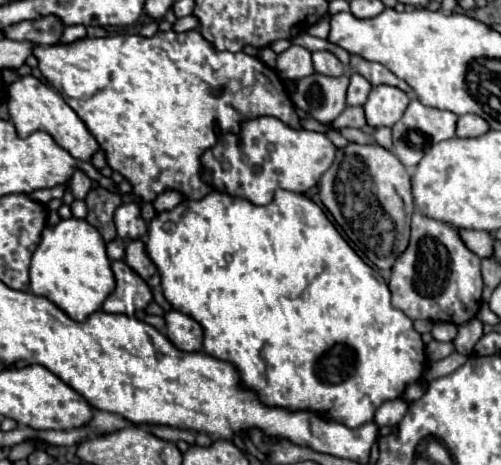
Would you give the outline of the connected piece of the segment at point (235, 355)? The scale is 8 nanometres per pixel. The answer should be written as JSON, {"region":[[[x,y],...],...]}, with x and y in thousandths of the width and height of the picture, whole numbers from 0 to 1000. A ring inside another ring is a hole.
{"region":[[[553,409],[549,426],[537,443],[505,443],[501,434],[485,426],[465,426],[457,417],[417,413],[401,430],[369,430],[353,439],[345,452],[313,460],[297,482],[297,512],[293,512],[293,546],[309,563],[321,589],[321,619],[329,637],[333,619],[333,649],[365,671],[377,675],[385,688],[393,688],[409,710],[405,748],[409,761],[457,778],[473,791],[481,830],[509,843],[513,856],[541,877],[569,877],[581,886],[593,882],[617,882],[637,890],[649,903],[689,912],[697,920],[717,920],[729,908],[745,903],[749,882],[772,865],[788,860],[804,847],[804,839],[832,822],[848,796],[848,744],[840,735],[836,714],[828,714],[824,692],[780,654],[780,628],[772,619],[772,606],[741,576],[733,572],[709,538],[685,516],[685,508],[673,499],[673,490],[657,477],[649,456],[613,422],[589,417],[577,409]]]}

